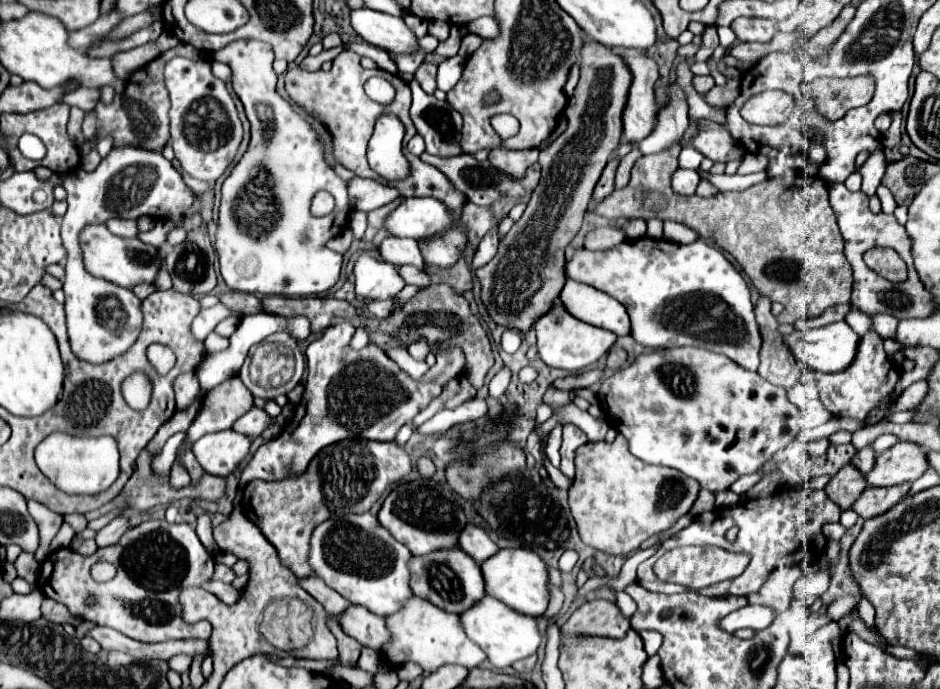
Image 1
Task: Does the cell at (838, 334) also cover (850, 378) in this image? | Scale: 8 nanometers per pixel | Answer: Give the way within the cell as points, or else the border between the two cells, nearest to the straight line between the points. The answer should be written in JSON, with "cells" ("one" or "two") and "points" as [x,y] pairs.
{"cells":"two","points":[[806,368],[811,368],[821,373],[840,373],[850,368],[851,363],[855,361],[855,357],[858,357],[860,337]]}

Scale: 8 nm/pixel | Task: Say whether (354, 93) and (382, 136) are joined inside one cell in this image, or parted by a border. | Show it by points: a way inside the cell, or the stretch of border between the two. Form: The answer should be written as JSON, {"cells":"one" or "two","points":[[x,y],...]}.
{"cells":"two","points":[[368,160],[368,144],[371,140],[376,120],[383,113],[393,112],[402,118],[406,129],[404,138],[406,144]]}

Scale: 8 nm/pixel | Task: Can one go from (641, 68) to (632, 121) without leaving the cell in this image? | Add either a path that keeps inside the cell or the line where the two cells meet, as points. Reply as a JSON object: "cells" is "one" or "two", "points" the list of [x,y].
{"cells":"one","points":[[634,95]]}

